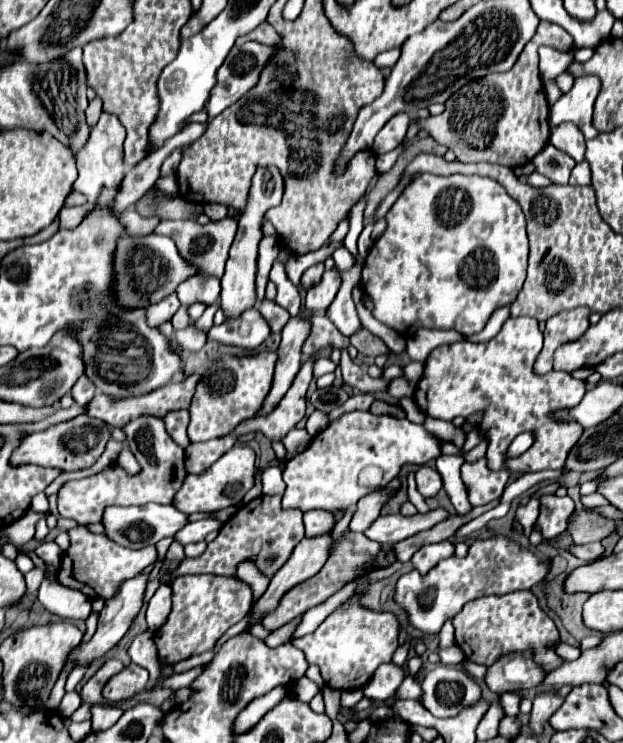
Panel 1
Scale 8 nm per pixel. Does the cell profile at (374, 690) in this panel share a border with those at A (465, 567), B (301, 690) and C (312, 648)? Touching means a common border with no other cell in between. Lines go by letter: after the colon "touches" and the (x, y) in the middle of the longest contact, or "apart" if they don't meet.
A: apart
B: apart
C: touches (374, 672)

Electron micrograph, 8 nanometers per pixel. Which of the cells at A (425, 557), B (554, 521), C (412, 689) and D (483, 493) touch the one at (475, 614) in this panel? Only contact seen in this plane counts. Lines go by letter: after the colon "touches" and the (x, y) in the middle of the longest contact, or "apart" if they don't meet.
A: apart
B: apart
C: apart
D: apart

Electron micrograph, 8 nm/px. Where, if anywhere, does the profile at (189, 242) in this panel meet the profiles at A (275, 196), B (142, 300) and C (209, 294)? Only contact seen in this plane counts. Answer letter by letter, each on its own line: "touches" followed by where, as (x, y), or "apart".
A: touches (229, 249)
B: touches (178, 250)
C: touches (210, 275)

